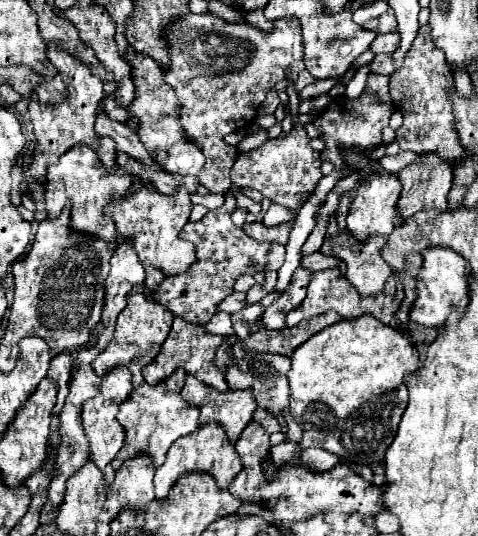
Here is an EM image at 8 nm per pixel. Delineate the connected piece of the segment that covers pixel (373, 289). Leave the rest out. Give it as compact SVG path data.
M331 215L331 221L329 221L329 227L327 227L327 235L325 235L325 241L323 241L323 247L321 251L325 255L335 255L339 259L345 261L347 265L347 271L345 271L345 277L347 281L357 289L357 293L361 293L361 297L377 297L383 293L383 287L387 283L387 279L395 273L393 267L389 267L383 257L381 257L381 249L385 247L385 237L369 237L369 241L365 245L359 247L357 241L353 241L353 237L345 233L341 233L335 225L335 217Z

